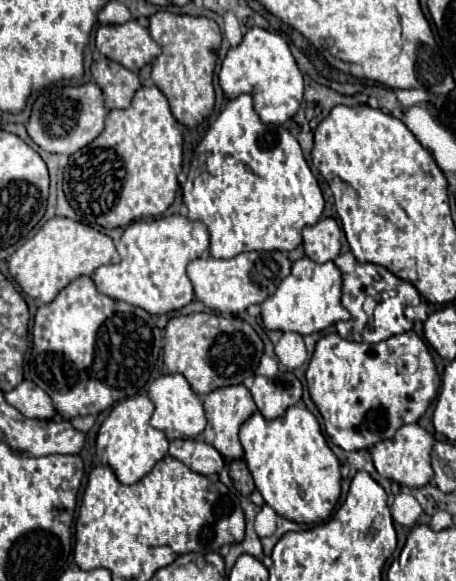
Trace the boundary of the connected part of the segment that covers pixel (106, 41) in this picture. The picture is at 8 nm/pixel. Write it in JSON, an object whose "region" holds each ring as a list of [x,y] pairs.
{"region":[[[129,20],[119,26],[99,26],[97,50],[133,72],[139,72],[161,54],[161,48],[153,42],[149,30],[137,20]]]}

